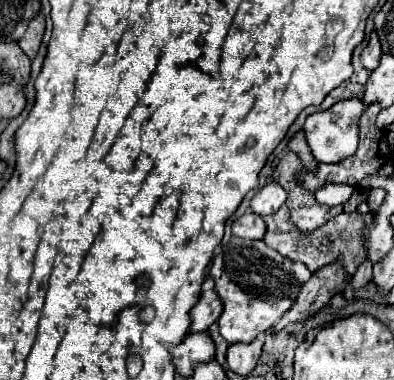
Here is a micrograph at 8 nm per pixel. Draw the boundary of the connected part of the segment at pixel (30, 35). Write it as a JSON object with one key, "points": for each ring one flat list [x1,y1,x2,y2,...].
{"points":[[35,16,35,20,31,20,31,24,27,26,27,32,21,36,19,46,21,50,33,60,37,56,37,50,41,46,41,38,43,38,43,30,45,30,45,20,43,16]]}

